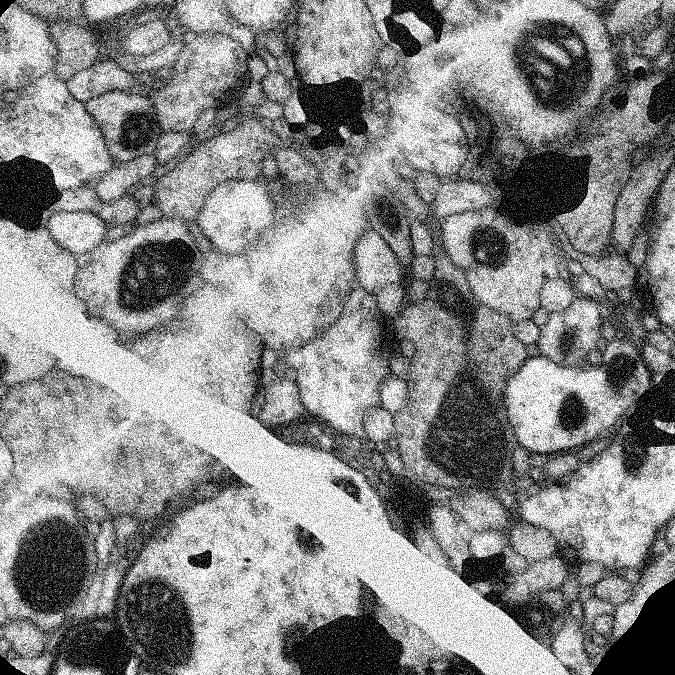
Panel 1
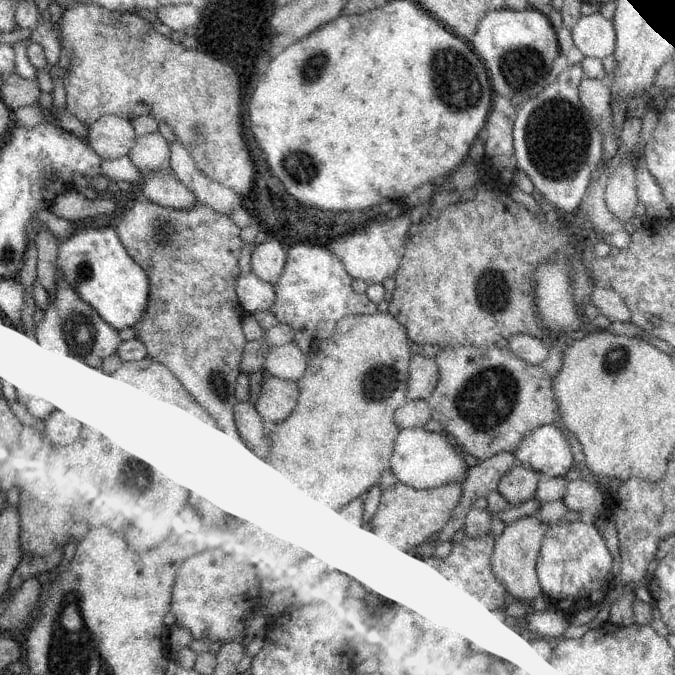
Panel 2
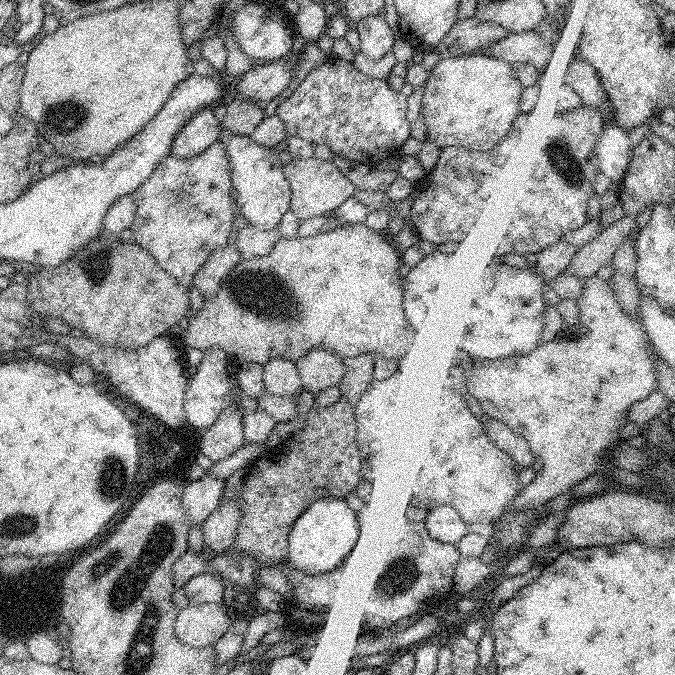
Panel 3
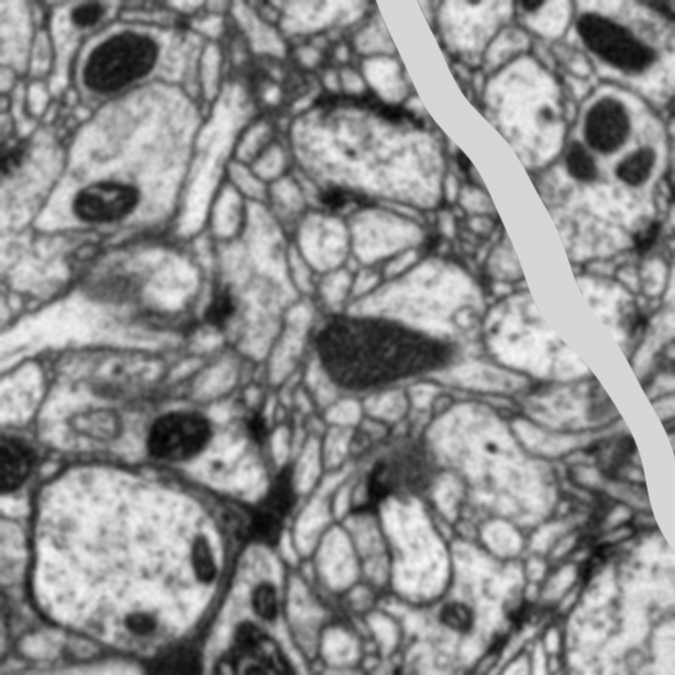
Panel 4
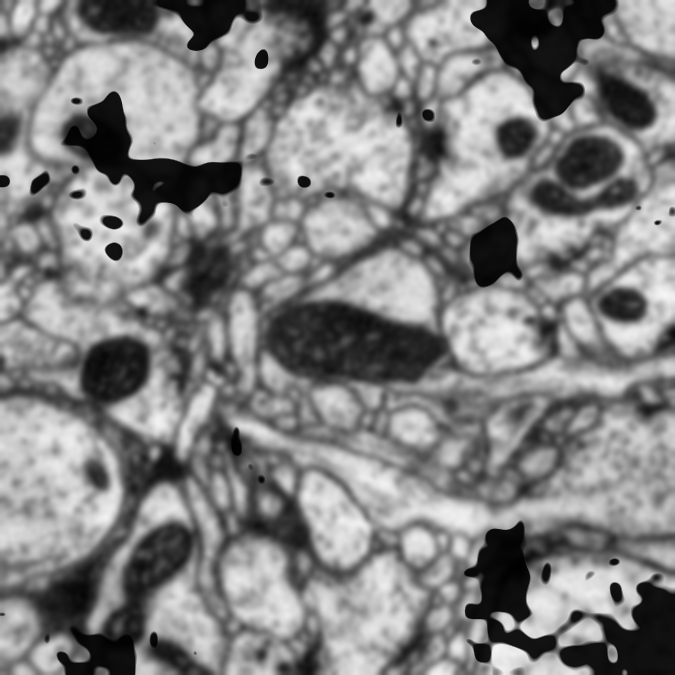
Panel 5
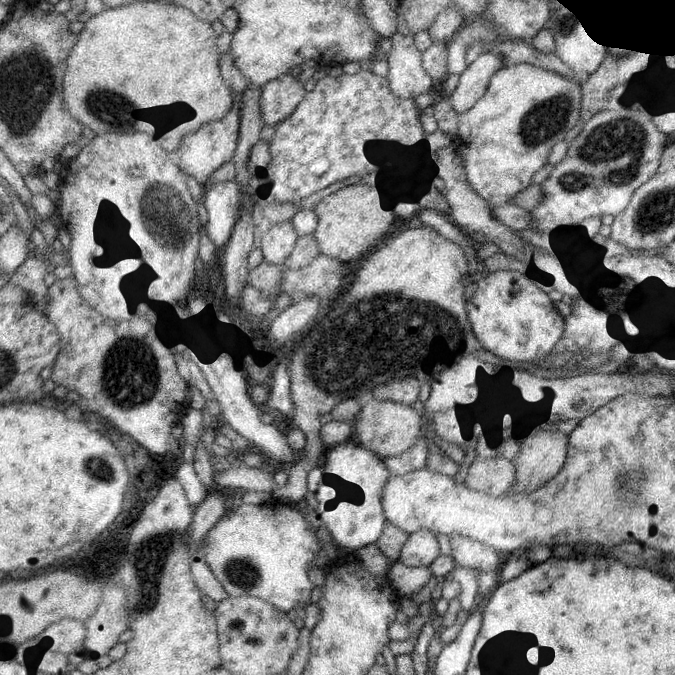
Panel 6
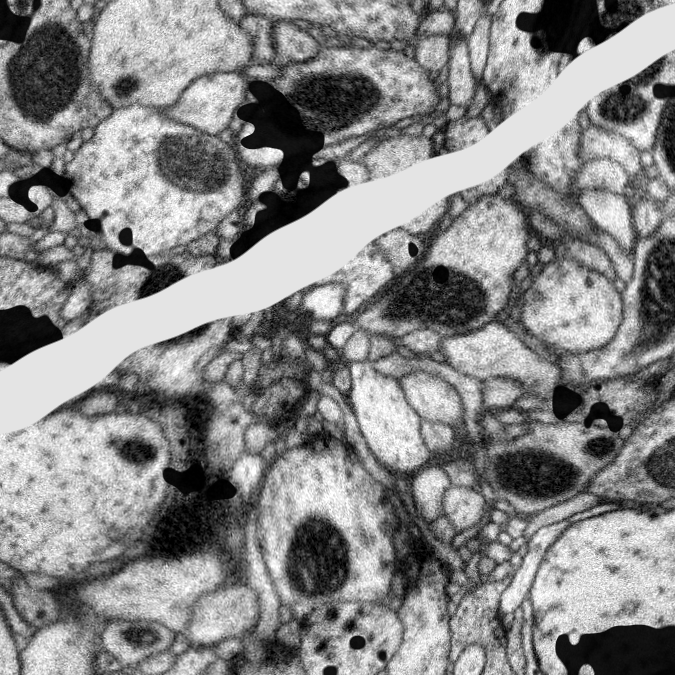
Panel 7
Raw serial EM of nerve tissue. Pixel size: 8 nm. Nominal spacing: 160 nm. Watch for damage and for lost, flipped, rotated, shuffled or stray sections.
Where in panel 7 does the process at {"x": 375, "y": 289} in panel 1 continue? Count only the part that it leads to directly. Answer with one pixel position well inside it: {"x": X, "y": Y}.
{"x": 435, "y": 401}

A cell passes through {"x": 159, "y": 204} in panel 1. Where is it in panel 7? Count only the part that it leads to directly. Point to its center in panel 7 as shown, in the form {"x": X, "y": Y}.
{"x": 400, "y": 164}

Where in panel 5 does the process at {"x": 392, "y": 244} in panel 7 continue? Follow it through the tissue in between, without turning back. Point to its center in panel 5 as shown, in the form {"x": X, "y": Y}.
{"x": 260, "y": 272}

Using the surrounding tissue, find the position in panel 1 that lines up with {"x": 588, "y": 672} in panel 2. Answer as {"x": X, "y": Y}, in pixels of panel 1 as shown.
{"x": 31, "y": 42}

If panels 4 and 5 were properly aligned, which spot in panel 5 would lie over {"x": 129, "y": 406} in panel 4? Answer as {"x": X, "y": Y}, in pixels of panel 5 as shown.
{"x": 85, "y": 340}

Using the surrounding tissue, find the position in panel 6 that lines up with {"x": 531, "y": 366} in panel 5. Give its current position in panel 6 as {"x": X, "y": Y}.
{"x": 548, "y": 353}

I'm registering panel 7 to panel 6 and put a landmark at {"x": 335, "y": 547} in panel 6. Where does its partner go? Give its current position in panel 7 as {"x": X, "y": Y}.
{"x": 389, "y": 509}

